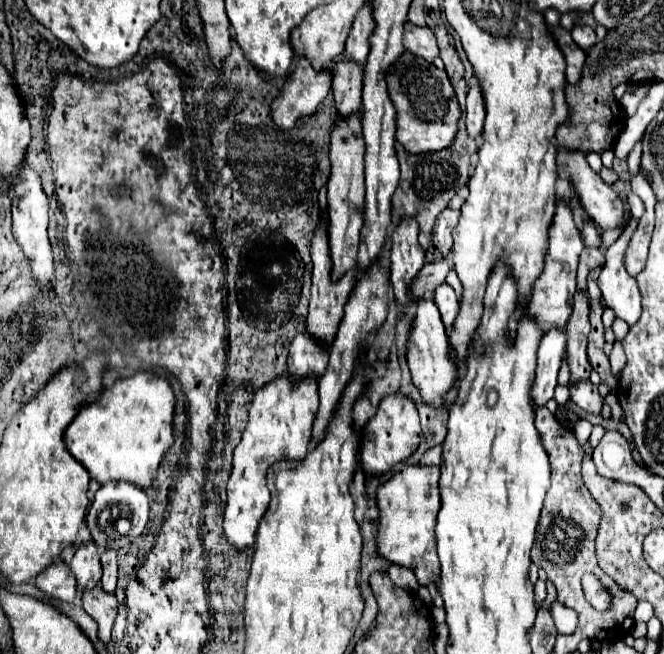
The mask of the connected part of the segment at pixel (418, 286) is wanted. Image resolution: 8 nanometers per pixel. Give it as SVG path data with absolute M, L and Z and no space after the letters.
M446 258L438 260L438 262L424 264L424 268L418 272L418 276L412 284L414 298L422 298L422 296L428 296L430 292L434 292L434 288L446 280L450 270L452 270L452 266L448 264Z

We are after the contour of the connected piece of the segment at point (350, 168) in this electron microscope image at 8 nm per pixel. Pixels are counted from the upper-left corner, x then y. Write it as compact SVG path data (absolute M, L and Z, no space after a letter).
M360 114L350 120L336 122L336 130L330 142L330 162L332 174L328 180L328 240L332 254L332 274L334 278L342 276L356 264L358 256L358 238L362 228L362 210L364 210L364 138Z

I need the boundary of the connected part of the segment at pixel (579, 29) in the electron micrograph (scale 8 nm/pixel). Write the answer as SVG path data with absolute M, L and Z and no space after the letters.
M574 26L572 38L574 38L574 42L576 42L580 48L584 48L584 50L588 50L590 46L596 44L596 34L594 34L594 30L592 30L590 26Z

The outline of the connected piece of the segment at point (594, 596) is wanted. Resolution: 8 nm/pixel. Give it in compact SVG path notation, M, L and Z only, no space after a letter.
M586 574L584 576L582 588L584 588L584 594L586 594L588 602L596 610L606 610L610 606L610 594L606 592L606 588L602 588L602 584L598 582L598 578L594 574Z

